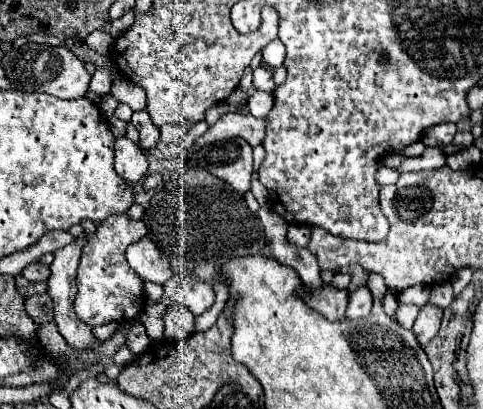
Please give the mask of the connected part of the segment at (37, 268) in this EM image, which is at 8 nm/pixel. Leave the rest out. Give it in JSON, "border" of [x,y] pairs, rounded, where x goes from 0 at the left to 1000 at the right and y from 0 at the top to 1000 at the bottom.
{"border":[[[66,641],[46,660],[46,675],[62,689],[91,689],[104,675],[104,655],[91,650],[87,641]]]}

